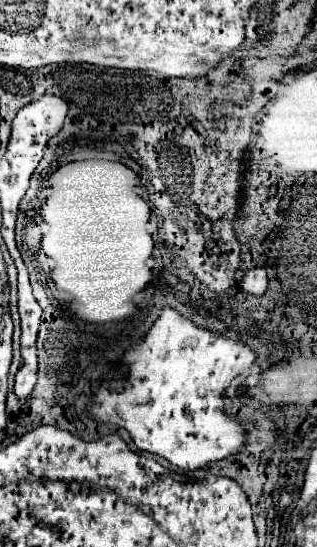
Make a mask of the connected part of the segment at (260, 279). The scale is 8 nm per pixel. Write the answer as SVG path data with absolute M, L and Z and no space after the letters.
M264 267L250 269L242 279L242 289L252 293L252 295L264 295L266 287L268 287L268 279L266 279L266 269Z

